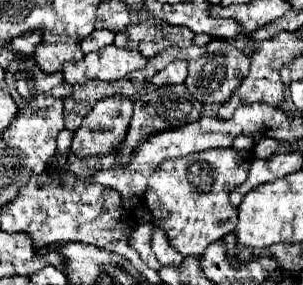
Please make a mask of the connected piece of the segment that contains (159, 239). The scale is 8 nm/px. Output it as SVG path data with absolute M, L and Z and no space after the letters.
M155 227L155 233L153 233L153 251L155 251L157 259L159 259L163 265L181 265L181 261L183 261L183 255L177 253L177 251L169 245L165 233L163 233L159 227Z

